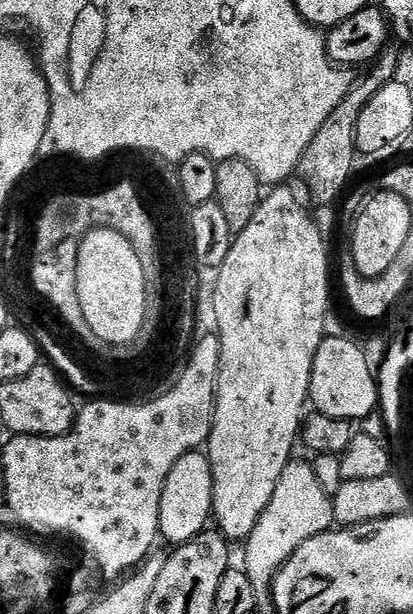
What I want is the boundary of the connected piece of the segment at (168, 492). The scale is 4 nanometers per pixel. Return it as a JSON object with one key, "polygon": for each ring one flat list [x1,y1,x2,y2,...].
{"polygon":[[200,450,189,451,183,457,179,457,171,473,167,473,167,481,163,485,163,497,159,501,160,538,166,544,173,543,172,545,191,541,199,532,210,526,212,514,213,474,209,456]]}

